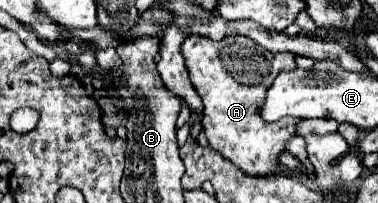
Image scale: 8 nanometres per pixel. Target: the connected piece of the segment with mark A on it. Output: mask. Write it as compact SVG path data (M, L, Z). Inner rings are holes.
M231 35L221 41L213 41L209 37L187 37L181 53L185 57L191 83L203 99L201 125L209 145L217 149L227 161L237 165L245 175L283 175L285 171L279 157L287 151L289 139L297 135L297 125L301 121L295 117L283 117L277 123L267 123L261 113L257 113L257 105L265 101L265 93L269 91L269 85L273 85L277 73L297 67L297 55L269 53L255 41L249 41L249 37L241 35Z

